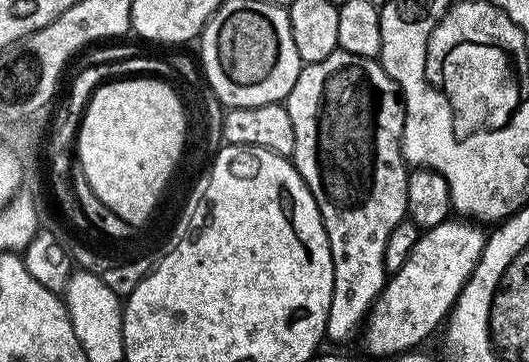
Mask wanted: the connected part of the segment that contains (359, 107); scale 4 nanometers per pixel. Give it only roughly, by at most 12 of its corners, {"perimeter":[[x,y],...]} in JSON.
{"perimeter":[[380,60],[302,64],[291,160],[331,247],[325,337],[385,290],[409,212],[405,107]]}

